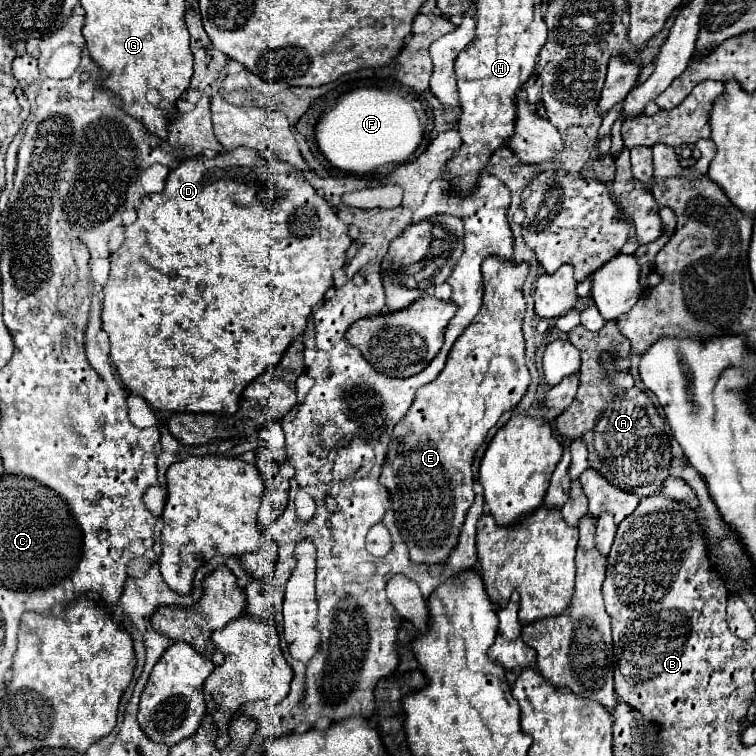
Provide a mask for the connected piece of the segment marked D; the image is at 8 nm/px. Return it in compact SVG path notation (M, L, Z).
M237 148L229 154L217 154L215 158L195 156L179 162L169 172L163 192L147 194L143 198L137 208L137 220L127 226L123 244L111 254L111 272L103 286L103 330L109 334L111 362L115 364L123 386L143 396L159 412L235 414L243 388L253 382L257 374L275 366L287 346L303 334L313 306L323 300L325 290L333 286L333 272L345 266L349 246L351 238L347 226L337 220L331 206L317 196L303 172L287 162L263 158L253 148Z

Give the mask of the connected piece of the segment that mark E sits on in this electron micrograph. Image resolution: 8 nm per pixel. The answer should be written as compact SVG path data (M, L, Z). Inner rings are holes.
M499 256L485 258L483 308L475 316L473 324L453 344L441 374L433 382L417 390L413 406L393 430L379 482L393 496L395 524L403 540L407 542L409 556L413 562L439 564L449 556L449 552L457 544L457 536L463 526L465 514L475 498L473 470L471 470L473 456L477 448L483 444L487 432L499 422L499 418L505 412L513 410L523 398L523 394L527 392L529 370L525 366L525 340L521 332L521 322L525 314L523 282L527 274L529 274L527 262L511 262Z

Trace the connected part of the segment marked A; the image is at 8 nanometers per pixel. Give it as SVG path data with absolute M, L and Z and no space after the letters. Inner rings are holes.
M615 320L597 332L577 326L567 336L569 342L581 350L579 390L573 404L551 422L555 432L565 440L583 440L589 450L589 468L599 472L609 484L641 498L657 494L657 488L661 488L661 480L665 480L671 462L667 424L647 392L639 388L619 390L611 386L599 366L599 354L603 350L611 350L621 360L627 360L629 340L617 332Z

